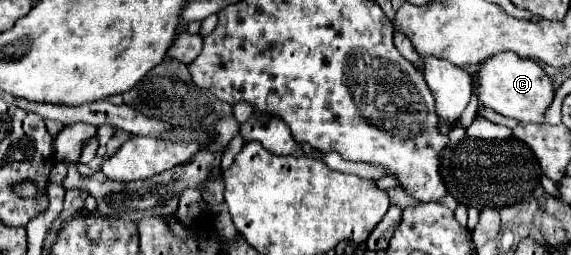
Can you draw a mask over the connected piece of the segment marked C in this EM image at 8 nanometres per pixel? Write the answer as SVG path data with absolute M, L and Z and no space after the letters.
M511 51L497 53L483 61L483 69L479 73L479 89L477 99L481 105L501 113L505 117L513 117L517 121L527 123L545 123L545 113L551 107L555 97L553 79L531 59L521 59Z

